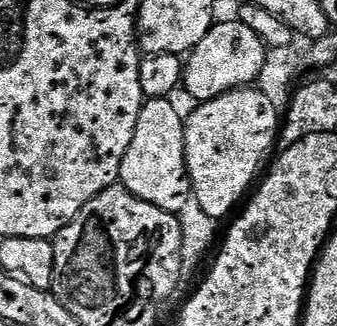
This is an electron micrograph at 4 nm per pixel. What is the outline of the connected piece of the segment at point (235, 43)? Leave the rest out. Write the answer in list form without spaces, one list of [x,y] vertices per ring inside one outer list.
[[[241,21],[233,22],[215,22],[210,31],[204,33],[204,41],[200,41],[200,45],[196,45],[185,60],[182,83],[184,91],[186,87],[195,104],[212,101],[225,91],[251,86],[260,77],[260,69],[264,69],[268,50],[265,41],[256,37],[248,25]]]

